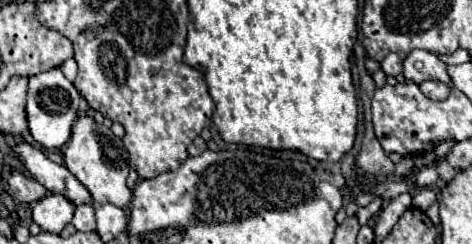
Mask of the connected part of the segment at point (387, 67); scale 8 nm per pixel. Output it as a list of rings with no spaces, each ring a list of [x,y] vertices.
[[[390,53],[382,63],[380,63],[380,67],[382,67],[382,71],[386,73],[386,75],[390,75],[390,77],[396,77],[396,75],[400,75],[402,73],[402,59],[398,57],[398,55],[394,55],[394,53]]]

